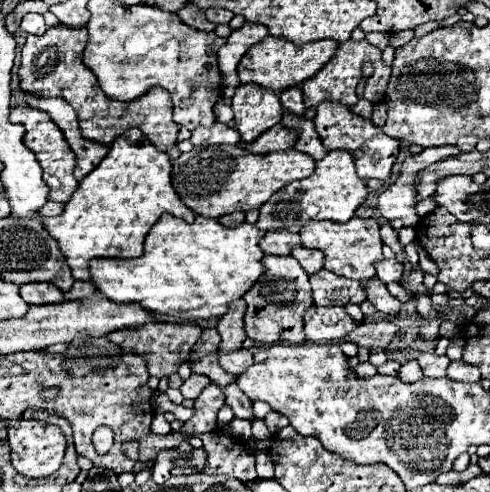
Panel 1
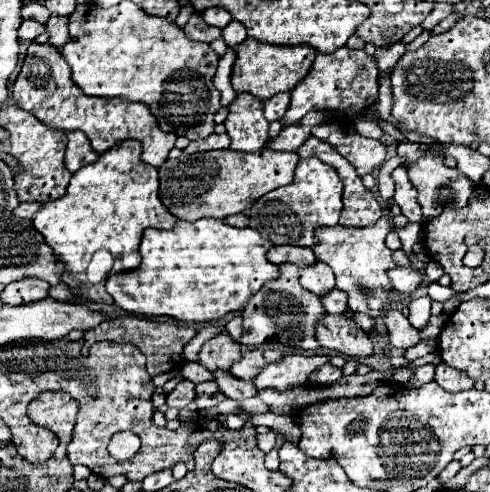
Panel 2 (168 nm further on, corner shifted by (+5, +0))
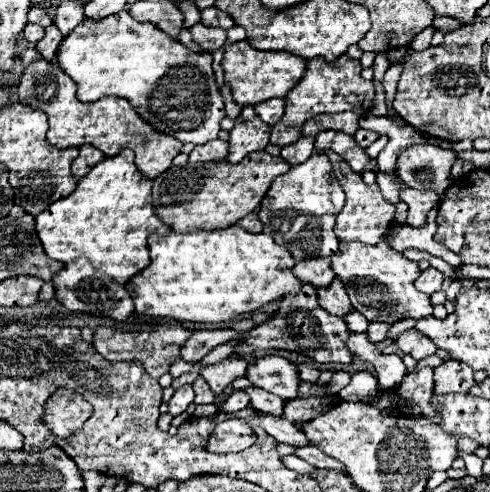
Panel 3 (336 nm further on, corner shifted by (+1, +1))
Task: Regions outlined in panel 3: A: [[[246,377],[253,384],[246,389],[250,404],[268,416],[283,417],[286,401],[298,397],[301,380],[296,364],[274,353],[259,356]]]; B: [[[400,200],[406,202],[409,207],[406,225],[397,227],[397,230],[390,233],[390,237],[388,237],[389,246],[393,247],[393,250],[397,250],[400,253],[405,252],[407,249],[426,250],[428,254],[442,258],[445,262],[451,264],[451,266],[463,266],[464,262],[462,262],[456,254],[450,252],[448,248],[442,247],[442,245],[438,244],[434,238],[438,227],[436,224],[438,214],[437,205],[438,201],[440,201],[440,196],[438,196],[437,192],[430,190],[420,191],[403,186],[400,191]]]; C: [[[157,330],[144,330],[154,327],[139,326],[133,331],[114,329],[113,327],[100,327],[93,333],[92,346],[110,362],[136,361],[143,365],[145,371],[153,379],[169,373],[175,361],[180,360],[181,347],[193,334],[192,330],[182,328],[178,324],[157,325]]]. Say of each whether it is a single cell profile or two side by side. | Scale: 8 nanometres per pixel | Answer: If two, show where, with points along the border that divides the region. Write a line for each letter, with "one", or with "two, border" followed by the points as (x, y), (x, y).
A: two, border (253, 385), (270, 391), (285, 401)
B: two, border (436, 206), (426, 215), (424, 225), (419, 227), (406, 225)
C: one

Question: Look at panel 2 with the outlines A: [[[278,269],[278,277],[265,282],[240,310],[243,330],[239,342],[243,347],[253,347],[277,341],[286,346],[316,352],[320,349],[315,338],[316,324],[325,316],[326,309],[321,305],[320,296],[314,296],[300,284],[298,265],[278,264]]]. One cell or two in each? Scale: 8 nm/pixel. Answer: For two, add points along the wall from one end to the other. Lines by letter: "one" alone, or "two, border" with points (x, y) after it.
A: one

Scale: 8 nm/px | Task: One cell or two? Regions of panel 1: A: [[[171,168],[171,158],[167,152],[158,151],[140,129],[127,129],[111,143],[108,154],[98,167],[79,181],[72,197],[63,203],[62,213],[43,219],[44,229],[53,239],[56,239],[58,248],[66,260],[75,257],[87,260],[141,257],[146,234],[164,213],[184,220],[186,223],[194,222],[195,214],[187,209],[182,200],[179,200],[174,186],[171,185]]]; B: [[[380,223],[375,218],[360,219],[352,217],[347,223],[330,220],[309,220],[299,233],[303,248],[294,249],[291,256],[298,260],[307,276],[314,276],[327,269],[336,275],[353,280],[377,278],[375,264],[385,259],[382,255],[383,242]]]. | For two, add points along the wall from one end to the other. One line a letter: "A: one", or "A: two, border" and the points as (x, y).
A: one
B: two, border (303, 247), (316, 248), (324, 256), (323, 266), (325, 268)

